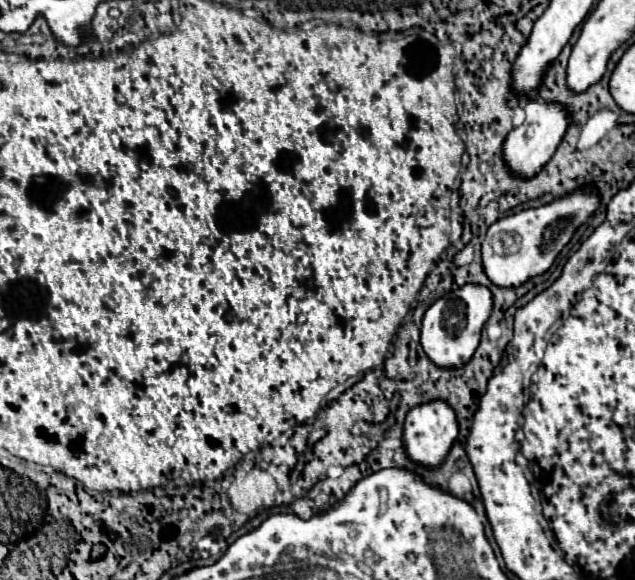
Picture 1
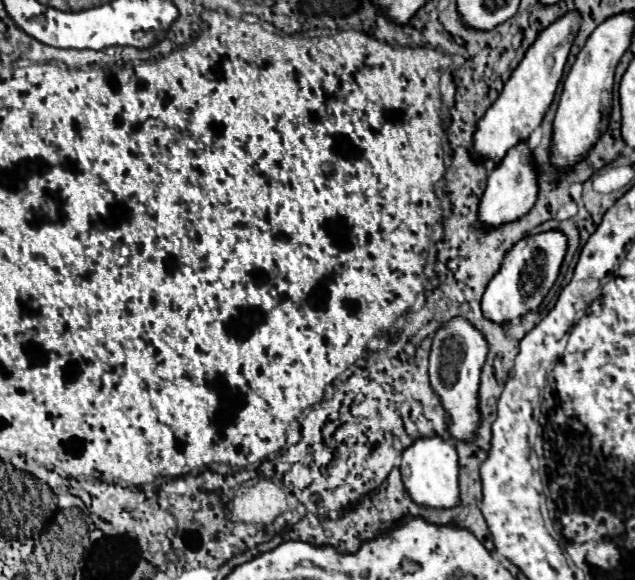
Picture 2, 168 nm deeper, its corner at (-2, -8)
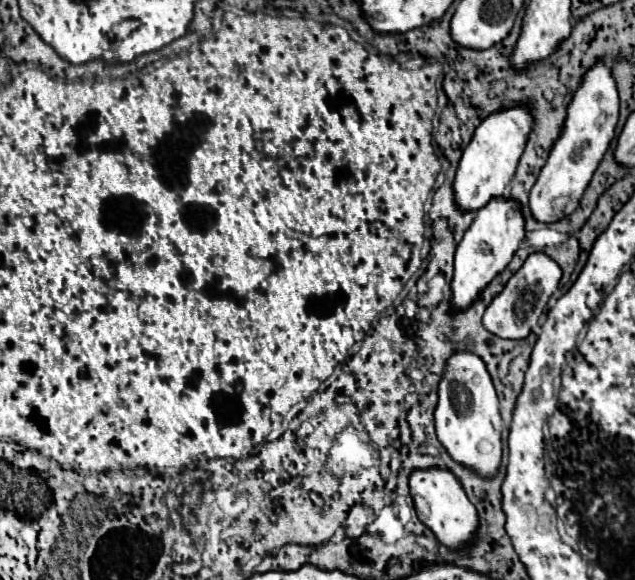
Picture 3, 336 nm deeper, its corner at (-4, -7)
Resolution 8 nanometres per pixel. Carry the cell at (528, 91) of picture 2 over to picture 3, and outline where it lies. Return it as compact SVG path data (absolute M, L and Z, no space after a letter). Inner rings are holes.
M514 106L498 114L490 114L486 120L482 120L482 124L476 128L472 142L466 146L456 172L454 202L458 210L478 212L492 198L504 194L504 188L510 184L516 172L518 158L522 156L530 130L532 130L532 114L526 106Z

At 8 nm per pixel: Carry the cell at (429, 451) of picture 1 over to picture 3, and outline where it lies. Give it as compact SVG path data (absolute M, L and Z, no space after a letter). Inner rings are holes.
M414 470L414 474L410 476L410 492L420 522L434 532L440 544L450 550L462 550L472 544L480 526L478 512L466 498L462 486L458 486L454 474L450 474L448 470Z

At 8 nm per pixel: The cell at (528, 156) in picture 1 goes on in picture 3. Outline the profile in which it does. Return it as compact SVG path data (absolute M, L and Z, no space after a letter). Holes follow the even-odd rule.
M498 200L490 202L490 206L484 206L474 214L474 222L466 230L462 242L456 250L454 260L454 276L452 276L452 300L450 300L450 314L458 314L462 310L468 310L480 294L486 290L486 286L504 272L504 268L510 264L514 252L518 250L520 242L524 240L524 218L520 212L518 202L510 200Z

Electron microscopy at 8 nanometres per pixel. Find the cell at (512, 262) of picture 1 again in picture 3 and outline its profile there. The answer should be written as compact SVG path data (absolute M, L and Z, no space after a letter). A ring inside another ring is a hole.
M536 252L528 256L524 266L510 278L510 282L504 286L504 290L492 300L492 304L484 312L484 328L504 340L522 340L526 338L532 328L538 324L538 318L548 302L548 298L554 294L560 282L560 266L548 258L542 252Z

